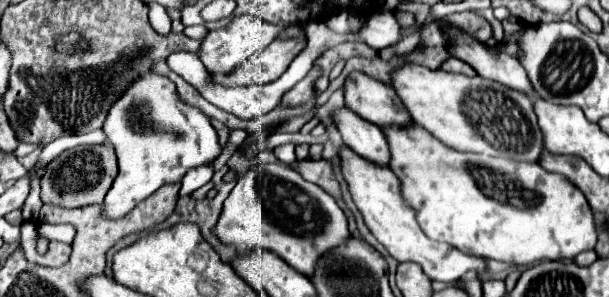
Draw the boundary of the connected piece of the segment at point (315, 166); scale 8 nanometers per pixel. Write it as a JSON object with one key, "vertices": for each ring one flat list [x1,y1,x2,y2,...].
{"vertices":[[296,160,294,164,294,170,302,174,304,180,308,182,314,182,318,186,322,186,328,194,332,194,338,202,342,202,342,196,340,196,340,186,332,174,332,166,330,162,326,160]]}

